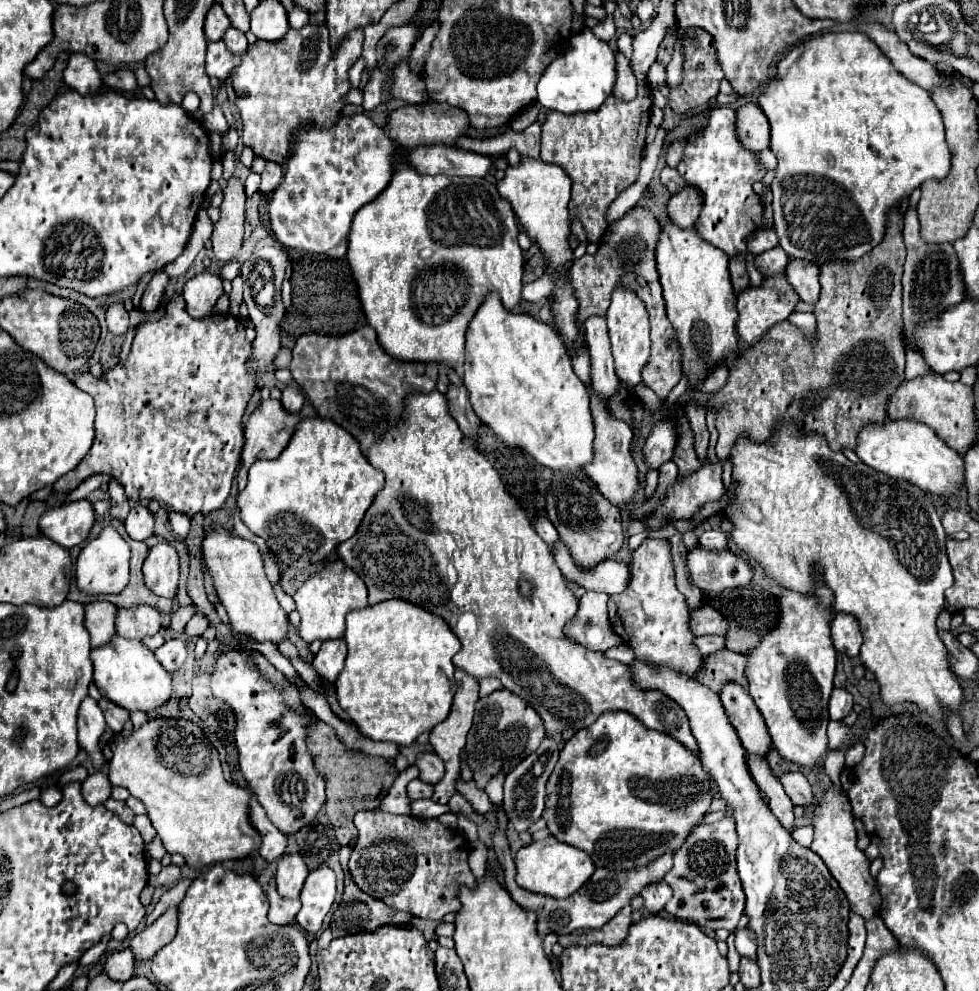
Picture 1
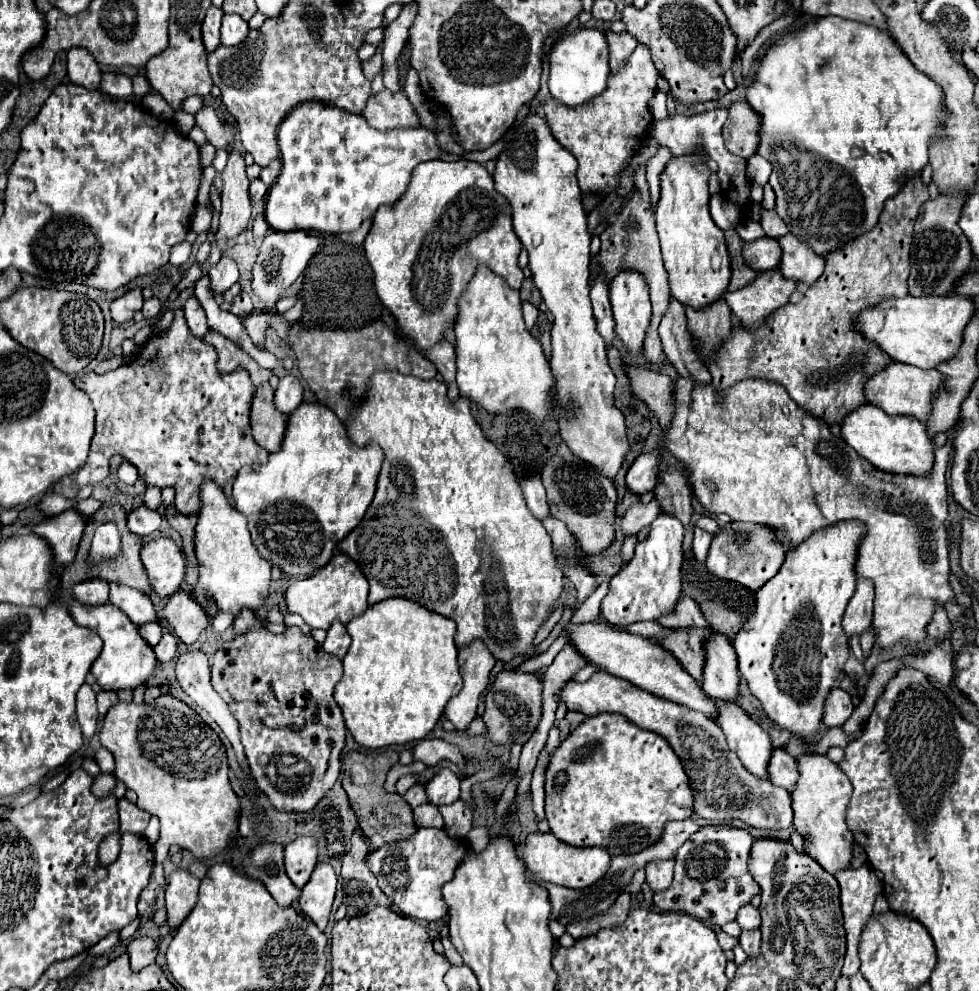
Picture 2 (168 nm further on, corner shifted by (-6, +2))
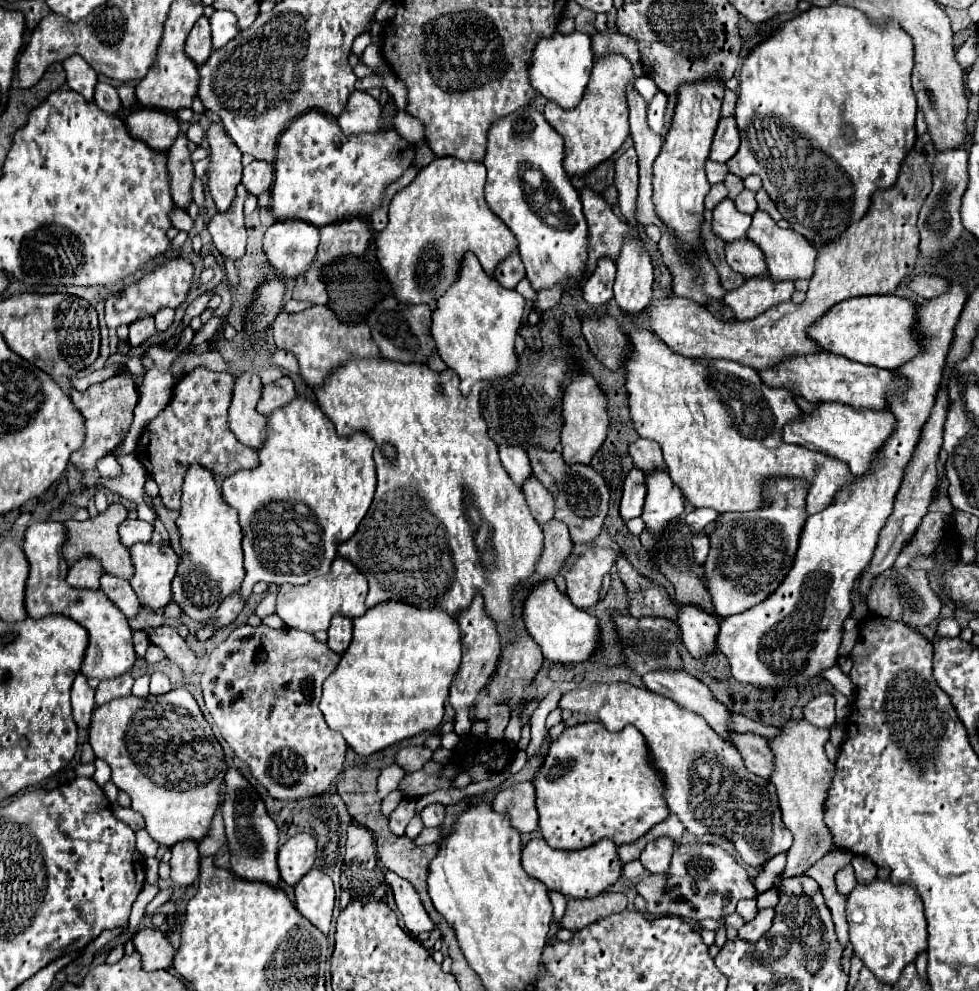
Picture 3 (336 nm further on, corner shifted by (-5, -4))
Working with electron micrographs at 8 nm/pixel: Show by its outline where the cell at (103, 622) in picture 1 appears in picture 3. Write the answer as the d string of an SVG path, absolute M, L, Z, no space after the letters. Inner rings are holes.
M81 558L79 562L75 562L75 566L69 568L67 582L73 588L97 590L101 574L103 574L103 568L99 566L99 562L95 562L95 558Z

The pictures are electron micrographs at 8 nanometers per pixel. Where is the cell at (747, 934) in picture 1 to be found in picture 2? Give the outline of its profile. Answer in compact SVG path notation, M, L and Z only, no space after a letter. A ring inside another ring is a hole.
M746 904L744 908L740 908L736 922L740 924L740 928L742 928L742 930L760 928L760 912L758 912L752 904Z

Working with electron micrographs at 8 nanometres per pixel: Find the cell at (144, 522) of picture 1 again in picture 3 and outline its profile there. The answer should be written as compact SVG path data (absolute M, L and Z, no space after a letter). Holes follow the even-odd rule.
M127 518L127 520L123 520L121 526L119 526L121 542L123 542L123 546L127 546L127 548L131 548L135 542L149 542L149 540L151 540L151 534L153 534L151 524L141 522L141 520L137 520L137 518Z

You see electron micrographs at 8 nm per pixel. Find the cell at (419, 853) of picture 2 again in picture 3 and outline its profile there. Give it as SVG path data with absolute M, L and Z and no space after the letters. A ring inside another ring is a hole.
M387 872L385 880L393 888L395 904L403 916L403 922L405 922L405 928L409 930L409 934L419 936L421 932L431 932L435 928L435 924L429 918L427 910L423 908L423 904L419 900L415 888L411 886L411 882L397 876L395 872Z

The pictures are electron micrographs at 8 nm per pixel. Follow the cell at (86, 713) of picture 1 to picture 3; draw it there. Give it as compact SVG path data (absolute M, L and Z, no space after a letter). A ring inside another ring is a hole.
M77 674L71 688L71 704L73 704L73 718L81 728L89 728L91 714L95 708L93 698L95 698L95 690L87 684L87 678L83 674Z

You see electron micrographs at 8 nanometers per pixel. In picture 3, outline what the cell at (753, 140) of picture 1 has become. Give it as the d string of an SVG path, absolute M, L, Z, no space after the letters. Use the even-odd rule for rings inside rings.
M733 116L721 118L717 132L713 136L713 146L709 158L715 162L727 162L739 150L739 132Z

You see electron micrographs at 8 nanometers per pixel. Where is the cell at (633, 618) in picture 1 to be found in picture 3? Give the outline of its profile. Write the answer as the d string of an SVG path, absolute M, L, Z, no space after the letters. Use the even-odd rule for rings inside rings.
M653 468L645 472L645 482L647 482L647 496L645 496L645 508L641 518L647 530L655 536L673 518L677 518L683 512L685 500L679 486L673 484L667 470Z

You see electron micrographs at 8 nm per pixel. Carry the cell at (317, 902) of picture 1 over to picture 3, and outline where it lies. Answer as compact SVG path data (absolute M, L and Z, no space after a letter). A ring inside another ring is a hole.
M313 868L311 872L305 874L305 878L301 878L299 884L295 884L297 910L323 934L329 932L333 904L335 904L335 888L333 880L325 872Z

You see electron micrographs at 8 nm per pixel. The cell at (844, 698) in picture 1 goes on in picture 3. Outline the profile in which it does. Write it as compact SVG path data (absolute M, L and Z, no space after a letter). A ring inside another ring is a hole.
M819 694L811 702L805 704L803 716L819 726L819 728L829 728L835 724L835 698L833 694Z

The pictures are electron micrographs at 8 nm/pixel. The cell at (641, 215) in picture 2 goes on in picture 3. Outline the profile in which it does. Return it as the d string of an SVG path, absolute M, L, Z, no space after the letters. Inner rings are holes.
M629 148L627 152L623 152L617 158L613 184L615 184L617 192L619 192L619 208L621 208L623 216L625 216L625 220L629 220L633 226L637 226L637 222L635 222L635 202L637 202L639 176L637 176L635 148Z

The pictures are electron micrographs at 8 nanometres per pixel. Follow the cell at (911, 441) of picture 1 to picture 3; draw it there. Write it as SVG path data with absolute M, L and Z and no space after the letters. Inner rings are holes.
M823 402L813 412L805 412L797 420L787 422L783 428L783 442L829 454L845 462L853 476L863 476L871 468L871 454L883 446L893 428L895 416L889 410L857 410L841 402Z

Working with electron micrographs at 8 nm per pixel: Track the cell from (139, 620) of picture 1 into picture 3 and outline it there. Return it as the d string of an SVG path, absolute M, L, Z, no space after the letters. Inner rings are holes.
M103 572L103 576L101 576L101 590L105 592L105 596L107 596L127 618L133 618L133 616L137 614L137 610L141 608L135 592L131 590L131 584L129 584L127 580L123 580L123 578L115 578L115 576Z

